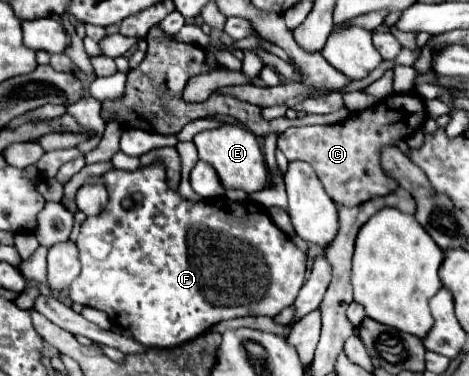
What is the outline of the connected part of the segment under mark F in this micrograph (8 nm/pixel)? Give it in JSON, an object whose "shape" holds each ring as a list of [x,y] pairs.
{"shape":[[[153,163],[149,167],[141,167],[139,171],[121,171],[113,169],[103,175],[107,181],[107,191],[109,191],[109,203],[105,211],[97,217],[87,217],[85,223],[81,225],[81,233],[77,239],[77,249],[79,249],[79,261],[81,261],[81,275],[71,283],[69,297],[73,303],[81,303],[99,311],[105,311],[107,317],[133,333],[133,337],[139,343],[145,343],[147,347],[177,347],[183,345],[187,339],[195,339],[195,335],[203,335],[203,331],[211,329],[213,325],[225,321],[225,319],[235,319],[235,317],[247,317],[247,315],[265,315],[265,317],[275,317],[281,313],[285,307],[293,305],[299,289],[305,283],[305,253],[297,249],[291,239],[271,221],[271,217],[265,213],[263,207],[251,203],[251,213],[249,205],[245,203],[235,203],[225,197],[215,199],[215,201],[203,201],[203,203],[193,203],[185,201],[177,191],[171,191],[167,187],[165,179],[165,167],[161,163]]]}

